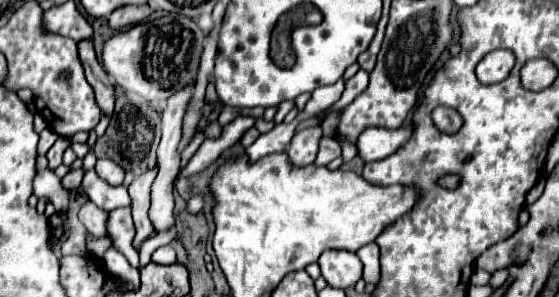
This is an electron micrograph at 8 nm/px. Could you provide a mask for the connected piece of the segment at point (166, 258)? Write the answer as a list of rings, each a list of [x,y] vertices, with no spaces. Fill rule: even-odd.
[[[170,245],[162,246],[162,248],[156,248],[150,256],[152,262],[162,265],[170,265],[172,262],[176,262],[176,252]]]

